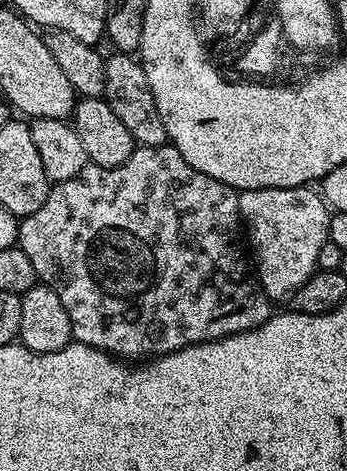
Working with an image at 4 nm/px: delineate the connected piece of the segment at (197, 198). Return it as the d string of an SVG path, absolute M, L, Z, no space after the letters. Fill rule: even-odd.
M170 143L142 145L134 150L126 163L118 167L102 167L89 163L82 171L78 171L78 175L74 175L74 179L55 182L48 190L46 203L42 203L38 211L20 221L16 239L18 248L26 251L37 278L52 288L58 299L62 299L62 307L66 307L66 315L70 315L72 336L79 344L100 349L103 353L111 353L118 359L165 357L166 354L185 349L188 345L199 345L201 341L217 341L235 333L258 329L273 316L273 302L264 293L246 252L238 207L239 198L239 192L226 183L210 179L210 175L202 175L202 171L194 171L194 167L190 167L190 163L186 163L186 159L182 159L180 152Z

